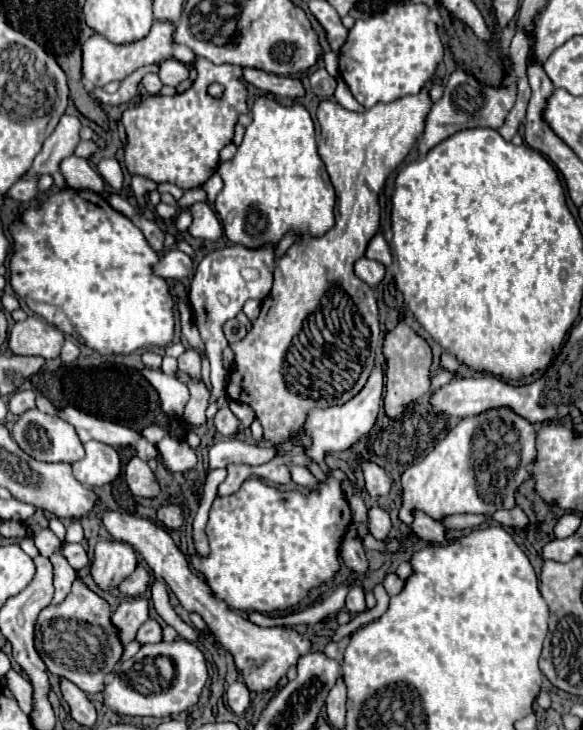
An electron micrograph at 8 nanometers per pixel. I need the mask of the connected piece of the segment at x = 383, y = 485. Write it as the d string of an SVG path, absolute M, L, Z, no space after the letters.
M360 456L358 462L360 462L360 470L364 474L366 492L370 496L374 496L374 498L382 496L382 494L388 494L390 492L390 478L386 476L386 472L378 464L374 464L372 460L368 460L368 458Z

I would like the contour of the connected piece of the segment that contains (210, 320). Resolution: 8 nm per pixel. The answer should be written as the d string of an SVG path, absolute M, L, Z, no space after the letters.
M228 246L210 252L196 268L194 280L190 284L190 306L196 316L196 324L200 330L200 336L204 340L208 358L210 358L210 404L214 404L220 396L226 392L226 382L228 382L228 370L222 366L222 350L228 346L222 324L230 318L234 318L246 300L256 298L262 300L270 294L272 288L272 270L274 270L274 248L260 248L260 250L248 250L244 246Z

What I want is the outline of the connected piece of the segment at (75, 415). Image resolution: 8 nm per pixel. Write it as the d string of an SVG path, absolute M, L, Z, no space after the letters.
M72 406L60 410L60 418L64 418L66 422L70 422L76 428L82 442L98 440L98 442L104 442L104 444L116 446L116 448L132 446L136 450L136 456L142 458L144 462L156 460L156 462L164 464L164 460L158 454L158 448L154 444L150 444L140 432L136 432L132 428L126 428L122 424L84 414Z

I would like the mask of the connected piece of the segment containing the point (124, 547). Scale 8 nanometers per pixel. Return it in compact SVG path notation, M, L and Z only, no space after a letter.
M100 540L94 548L94 558L90 562L90 574L96 586L104 592L110 592L120 586L128 574L136 568L136 552L130 544Z

